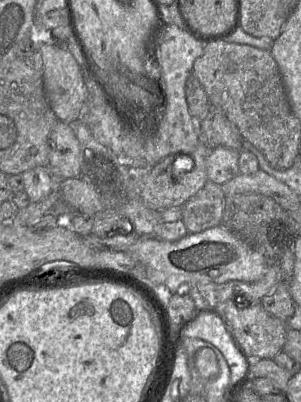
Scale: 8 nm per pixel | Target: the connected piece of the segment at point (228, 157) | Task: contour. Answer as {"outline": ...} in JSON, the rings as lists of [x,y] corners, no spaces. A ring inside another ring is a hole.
{"outline":[[[226,147],[212,149],[206,159],[208,181],[222,185],[237,176],[240,152]]]}

